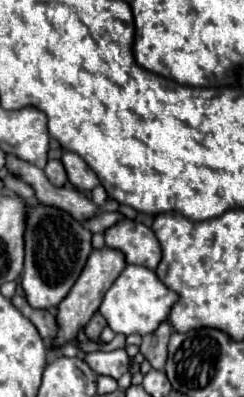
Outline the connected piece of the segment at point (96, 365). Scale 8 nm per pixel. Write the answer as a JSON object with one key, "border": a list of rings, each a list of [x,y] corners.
{"border":[[[124,348],[120,350],[112,350],[112,352],[90,352],[84,356],[84,360],[90,364],[90,368],[96,374],[106,374],[112,378],[120,378],[122,374],[128,372],[130,366],[130,356],[126,354]]]}

